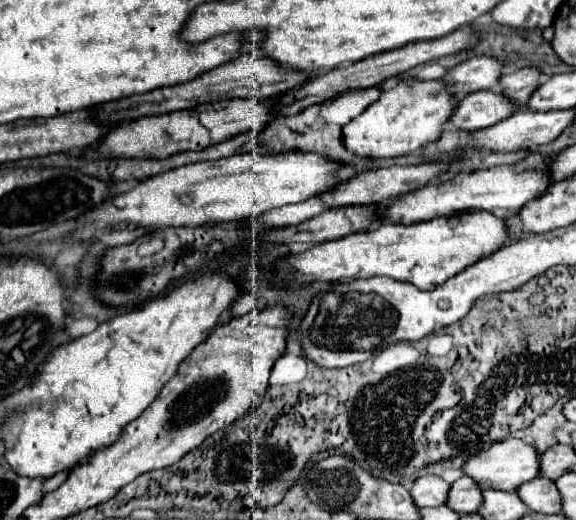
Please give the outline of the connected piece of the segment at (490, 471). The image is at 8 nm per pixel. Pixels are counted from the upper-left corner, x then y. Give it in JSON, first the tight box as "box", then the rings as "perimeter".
{"box":[464,437,540,491],"perimeter":[[[508,437],[504,441],[492,443],[492,447],[466,461],[464,473],[480,483],[482,489],[500,489],[500,491],[518,491],[526,481],[532,481],[540,475],[540,453],[534,445],[524,443],[522,439]]]}

